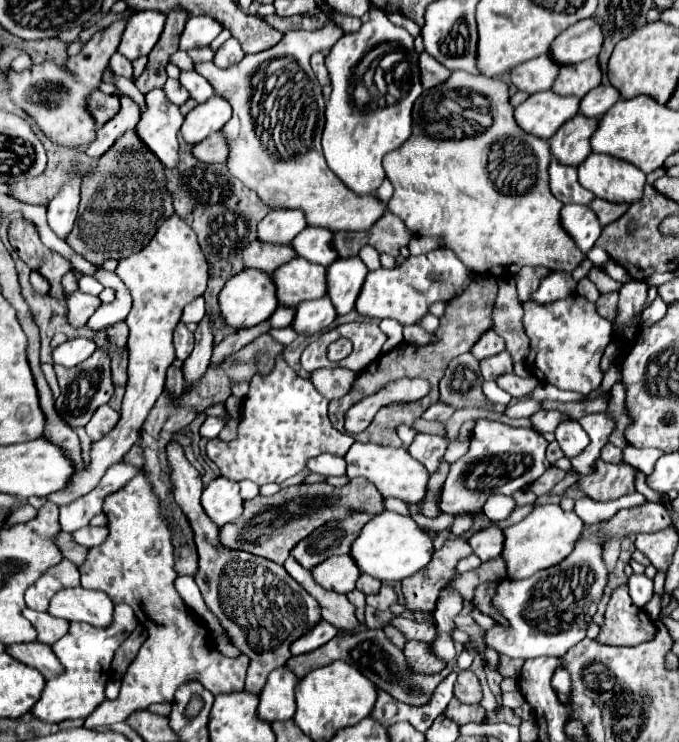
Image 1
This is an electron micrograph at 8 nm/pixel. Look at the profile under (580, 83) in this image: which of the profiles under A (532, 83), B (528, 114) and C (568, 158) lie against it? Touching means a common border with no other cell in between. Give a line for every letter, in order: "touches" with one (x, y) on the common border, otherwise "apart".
A: touches (556, 77)
B: touches (564, 95)
C: apart

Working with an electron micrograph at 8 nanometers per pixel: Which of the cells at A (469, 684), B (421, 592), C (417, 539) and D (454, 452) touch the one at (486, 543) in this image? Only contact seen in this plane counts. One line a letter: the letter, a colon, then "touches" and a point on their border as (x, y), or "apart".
A: apart
B: touches (470, 546)
C: apart
D: apart

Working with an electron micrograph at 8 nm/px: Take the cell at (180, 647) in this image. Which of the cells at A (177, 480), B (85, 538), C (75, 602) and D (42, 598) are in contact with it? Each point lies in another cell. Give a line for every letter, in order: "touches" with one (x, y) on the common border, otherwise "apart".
A: touches (247, 668)
B: touches (105, 540)
C: touches (101, 591)
D: touches (79, 575)

